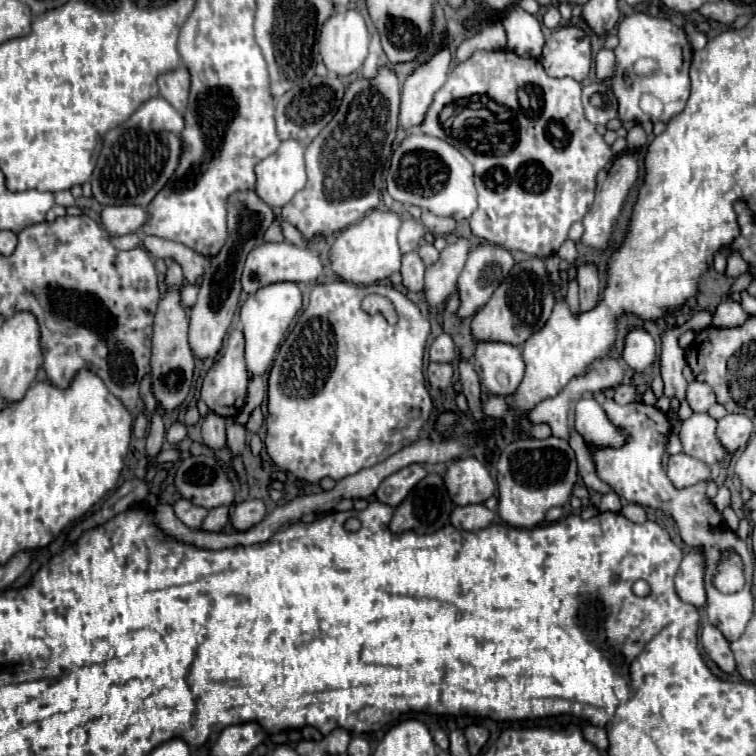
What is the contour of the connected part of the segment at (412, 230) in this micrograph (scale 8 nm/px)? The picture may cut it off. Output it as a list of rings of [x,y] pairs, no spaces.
[[[405,220],[399,230],[399,248],[401,252],[415,252],[425,234],[425,226],[419,220]]]

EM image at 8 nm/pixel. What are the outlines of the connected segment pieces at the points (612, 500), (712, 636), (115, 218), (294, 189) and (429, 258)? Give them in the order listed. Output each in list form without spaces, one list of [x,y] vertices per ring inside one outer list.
[[[615,492],[603,494],[601,504],[599,504],[599,510],[601,512],[619,512],[621,510],[621,498]]]
[[[705,624],[701,630],[701,644],[703,650],[707,652],[707,656],[727,674],[731,674],[735,670],[735,658],[733,652],[729,648],[729,642],[725,640],[725,636],[721,634],[721,630],[713,624]]]
[[[105,206],[101,212],[101,224],[107,228],[109,234],[121,236],[139,232],[147,222],[149,212],[145,206]]]
[[[285,140],[277,152],[257,164],[257,194],[271,206],[285,206],[307,184],[305,146],[297,140]]]
[[[423,244],[423,246],[419,248],[419,256],[423,258],[423,262],[425,262],[427,266],[431,266],[431,264],[437,260],[439,252],[435,250],[435,246],[433,246],[433,244]]]

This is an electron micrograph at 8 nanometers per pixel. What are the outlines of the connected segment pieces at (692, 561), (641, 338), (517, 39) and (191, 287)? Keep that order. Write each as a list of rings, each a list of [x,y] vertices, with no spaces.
[[[689,550],[679,566],[679,572],[675,576],[675,590],[677,596],[687,602],[693,604],[695,608],[705,606],[705,588],[703,588],[703,556],[699,554],[699,550]]]
[[[645,330],[629,332],[625,338],[623,358],[633,372],[645,372],[657,358],[653,338]]]
[[[511,4],[501,18],[501,24],[507,32],[507,50],[519,56],[539,58],[545,44],[541,24],[535,16],[521,10],[517,4]]]
[[[185,284],[185,286],[183,286],[181,294],[183,294],[183,304],[185,304],[185,308],[191,308],[191,306],[195,304],[197,292],[199,292],[199,286],[197,286],[197,284]]]

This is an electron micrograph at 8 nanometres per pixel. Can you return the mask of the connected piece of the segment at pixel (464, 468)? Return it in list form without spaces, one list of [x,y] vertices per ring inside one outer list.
[[[471,456],[449,466],[445,474],[445,486],[457,506],[483,504],[495,494],[495,482],[489,474],[489,468]]]

